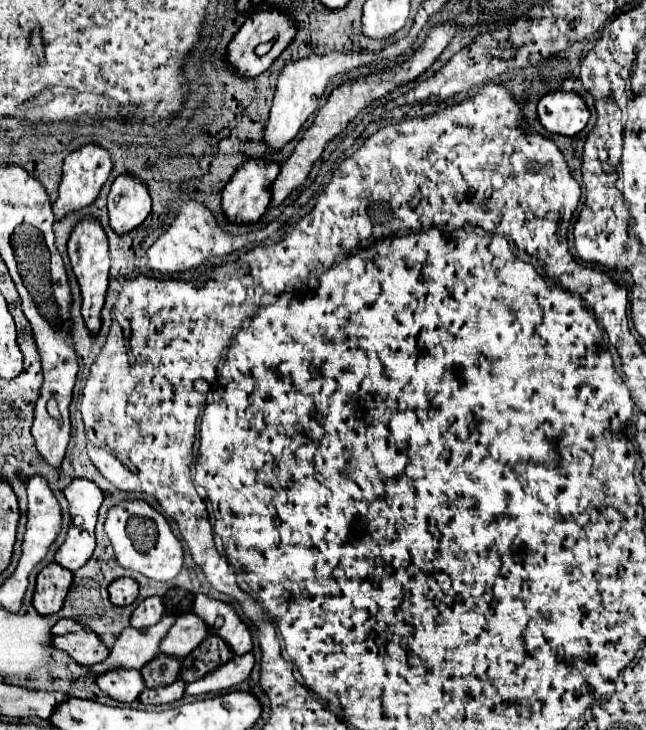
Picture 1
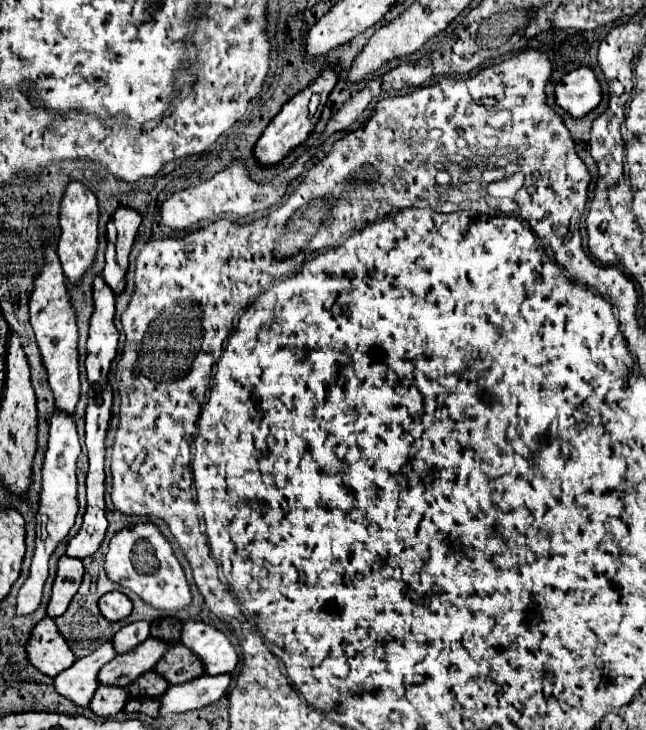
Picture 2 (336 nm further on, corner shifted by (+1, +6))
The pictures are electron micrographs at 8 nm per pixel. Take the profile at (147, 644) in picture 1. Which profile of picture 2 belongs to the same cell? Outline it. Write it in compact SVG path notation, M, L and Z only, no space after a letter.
M112 642L102 644L98 652L76 660L76 664L72 664L68 670L60 672L60 676L54 678L54 690L80 708L88 706L94 696L94 690L98 688L96 672L114 656L116 652L112 648Z

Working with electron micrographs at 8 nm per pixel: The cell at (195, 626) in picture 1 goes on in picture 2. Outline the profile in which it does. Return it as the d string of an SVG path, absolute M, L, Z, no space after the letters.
M148 638L144 640L144 644L138 644L132 652L120 654L114 660L110 660L110 664L100 668L98 682L102 686L126 688L138 676L152 670L156 666L156 660L160 660L160 656L166 652L166 648L168 648L166 642Z

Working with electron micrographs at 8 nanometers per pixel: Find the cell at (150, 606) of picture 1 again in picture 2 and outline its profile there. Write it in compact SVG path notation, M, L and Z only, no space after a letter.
M132 622L114 634L112 644L116 654L126 654L148 638L148 622Z

